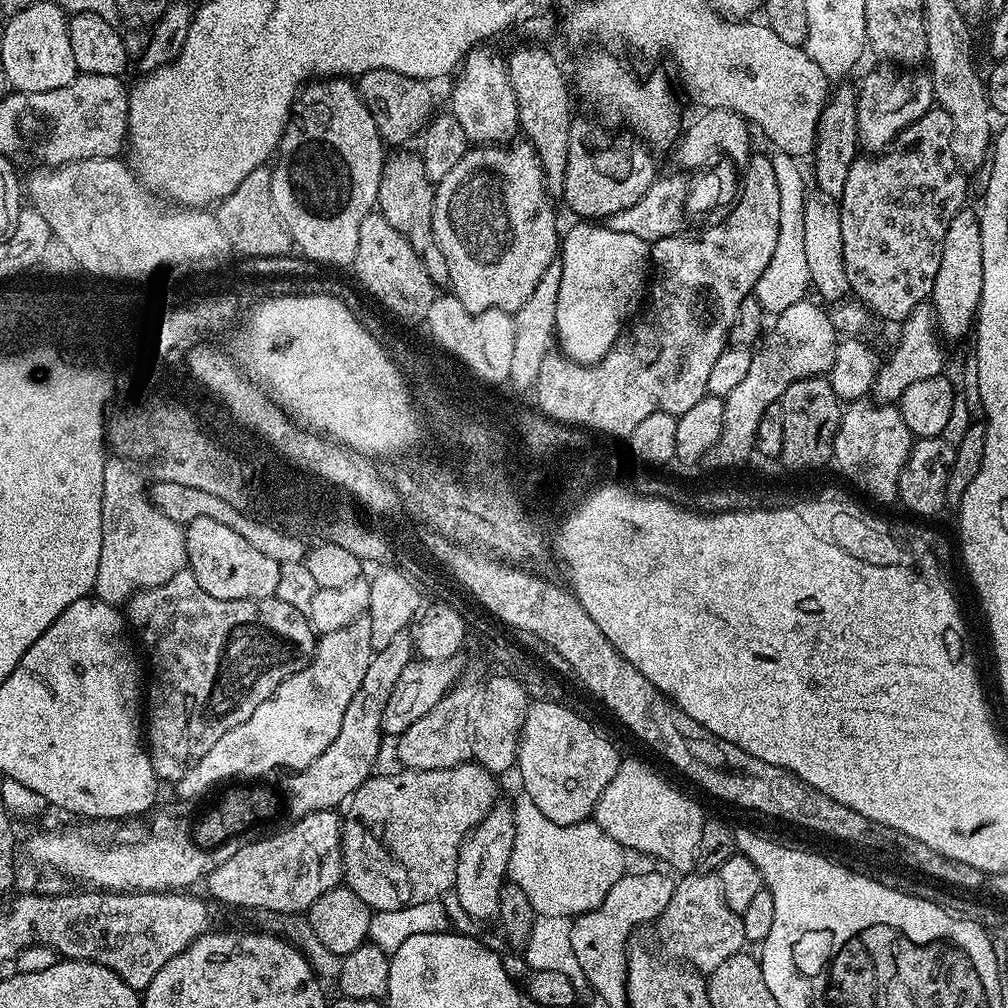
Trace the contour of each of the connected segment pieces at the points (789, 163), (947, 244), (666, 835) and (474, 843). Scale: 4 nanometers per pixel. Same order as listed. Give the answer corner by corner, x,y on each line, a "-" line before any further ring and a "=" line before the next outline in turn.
784,152
771,157
774,179
778,182
778,246
774,246
774,258
756,283
756,301
765,313
778,314
794,302
805,299
810,292
810,270
806,270
806,226
804,225
804,176
800,173
801,161
=
965,206
950,220
943,242
942,262
935,275
930,303
939,333
945,338
960,338
971,331
979,313
982,294
982,240
979,213
=
621,759
614,778
610,778
610,786
598,798
594,819
603,832
626,850
633,848
636,852
657,856
676,874
688,874
695,869
706,813
640,760
=
493,804
479,826
468,833
460,847
460,861
456,867
454,899
462,902
465,917
476,920
492,920
499,910
499,891
502,890
508,874
508,863
516,837
516,823
512,804

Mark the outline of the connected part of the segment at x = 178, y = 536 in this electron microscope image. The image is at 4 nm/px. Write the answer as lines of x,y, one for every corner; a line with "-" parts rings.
109,459
104,475
104,493
102,494
102,558
98,562
98,578
95,595
108,604
123,605
136,592
144,588
157,588
162,582
170,582
174,574
185,571
188,563
186,554
185,525
174,522
162,514
146,495
146,484
140,481
133,465
127,459

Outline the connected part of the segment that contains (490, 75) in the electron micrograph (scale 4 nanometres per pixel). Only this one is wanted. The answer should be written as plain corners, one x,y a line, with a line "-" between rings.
488,46
472,48
464,58
457,78
448,106
452,116
461,123
469,143
476,146
502,146
511,143
519,133
519,120
517,99
503,57
488,49

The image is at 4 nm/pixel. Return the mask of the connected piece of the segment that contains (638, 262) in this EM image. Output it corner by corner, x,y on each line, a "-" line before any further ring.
576,222
562,236
558,248
558,259
562,266
561,289
558,290
558,309
555,311
556,340
561,353
578,364
596,364
621,335
622,324
643,303
650,272
650,244
642,238
628,233
610,230
600,222

